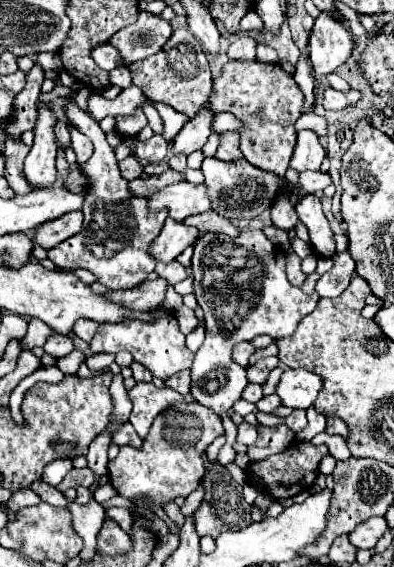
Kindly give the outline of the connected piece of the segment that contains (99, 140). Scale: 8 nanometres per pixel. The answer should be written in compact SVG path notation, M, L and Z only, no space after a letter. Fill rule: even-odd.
M69 98L69 102L63 106L63 110L65 110L69 124L73 124L73 128L77 128L79 132L83 132L85 136L91 138L91 142L95 144L95 152L93 152L91 160L81 166L85 178L89 180L89 188L85 194L85 206L83 206L83 216L85 216L83 230L77 236L48 250L47 257L61 270L85 268L85 270L93 272L99 278L99 282L111 290L133 288L133 286L141 284L149 272L155 270L157 262L147 254L147 248L159 236L159 232L165 224L167 212L165 210L149 212L145 198L135 198L129 194L127 180L121 178L121 174L119 174L117 158L115 158L113 148L105 140L105 132L85 110L81 110L77 106L77 102L73 98ZM113 240L115 240L115 246L119 246L123 250L119 250L113 258L95 258L95 254L91 252L89 246L109 246L107 242L113 242Z

